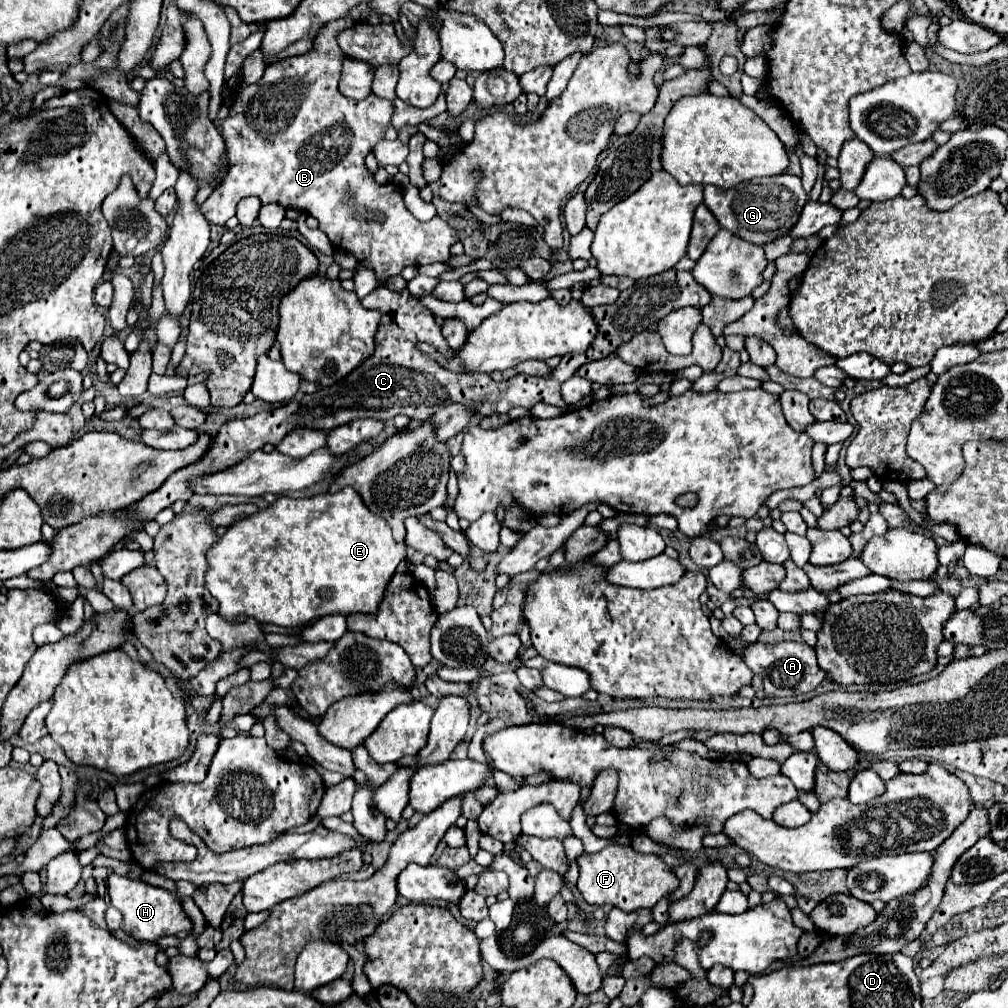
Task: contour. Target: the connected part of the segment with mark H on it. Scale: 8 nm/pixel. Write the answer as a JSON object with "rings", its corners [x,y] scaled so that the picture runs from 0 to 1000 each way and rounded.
{"rings":[[[111,866],[107,870],[107,888],[111,892],[111,898],[123,908],[121,922],[137,934],[155,934],[163,928],[175,928],[179,924],[190,922],[190,914],[181,902],[179,890],[171,884],[151,880],[143,874],[135,874],[135,872],[127,872]]]}

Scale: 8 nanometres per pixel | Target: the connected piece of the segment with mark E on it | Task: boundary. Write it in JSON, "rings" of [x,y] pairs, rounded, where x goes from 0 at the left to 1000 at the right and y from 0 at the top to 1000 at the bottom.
{"rings":[[[349,483],[300,495],[278,491],[264,505],[230,519],[212,539],[206,547],[204,582],[216,594],[218,610],[226,616],[252,612],[256,618],[294,622],[312,612],[329,608],[347,610],[373,606],[383,578],[401,555],[403,539],[391,537],[385,519],[377,511],[371,511]]]}

